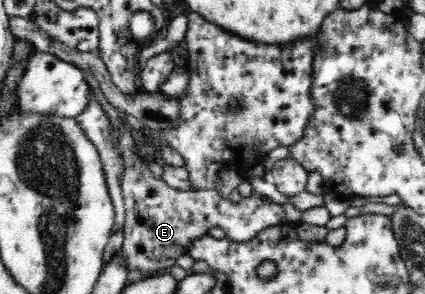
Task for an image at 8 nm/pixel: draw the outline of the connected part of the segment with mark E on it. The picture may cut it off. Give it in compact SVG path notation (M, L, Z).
M122 118L116 119L116 128L119 128L119 142L128 165L122 179L125 204L123 241L117 254L127 272L140 272L146 278L152 272L174 266L177 258L186 254L185 245L189 241L214 227L223 229L226 237L232 240L243 241L256 236L264 228L286 222L282 205L256 194L232 202L215 189L180 192L170 188L158 180L151 173L153 167L136 154L133 132Z

